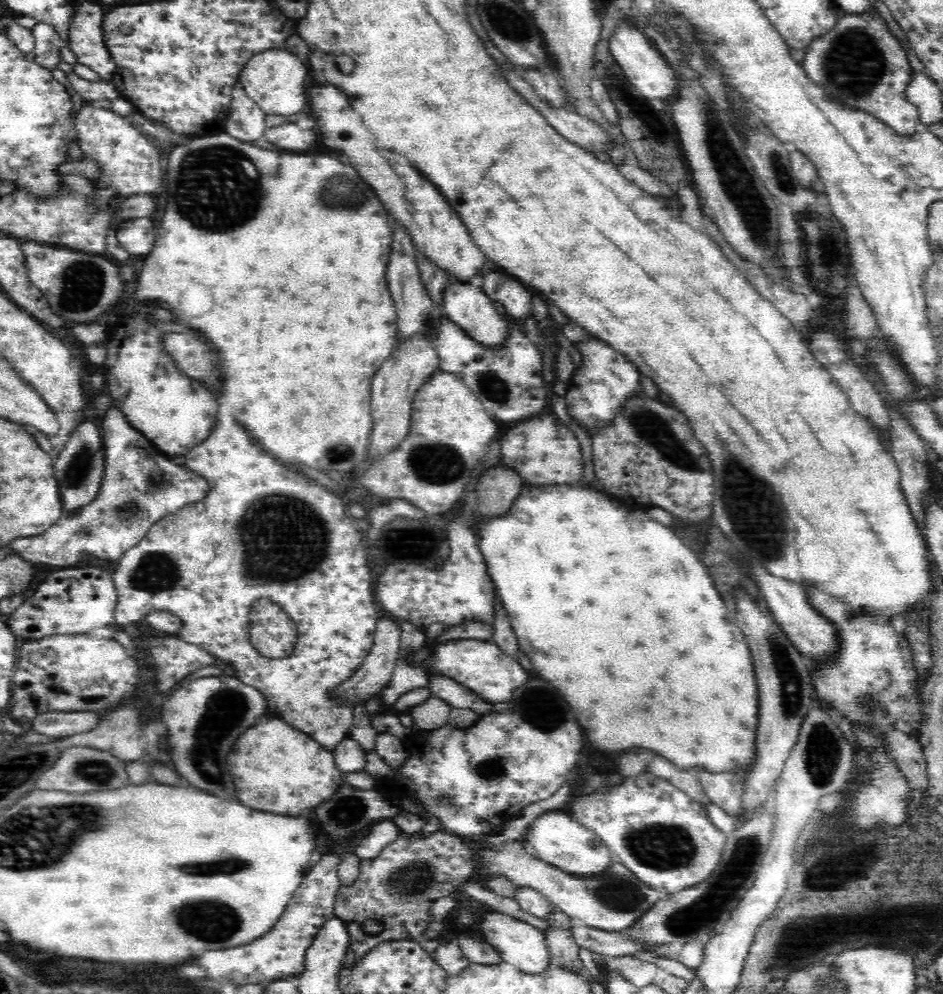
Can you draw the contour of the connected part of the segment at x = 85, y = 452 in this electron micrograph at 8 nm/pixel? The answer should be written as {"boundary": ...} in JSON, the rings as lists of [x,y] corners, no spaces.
{"boundary":[[[82,422],[70,434],[70,440],[66,442],[64,450],[59,453],[56,463],[53,465],[63,512],[69,516],[81,513],[82,508],[90,505],[100,492],[105,470],[101,434],[102,432],[94,422]]]}

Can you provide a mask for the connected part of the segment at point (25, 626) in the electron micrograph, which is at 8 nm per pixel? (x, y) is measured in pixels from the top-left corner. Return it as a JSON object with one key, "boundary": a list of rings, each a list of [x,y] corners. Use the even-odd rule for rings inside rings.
{"boundary":[[[68,568],[57,570],[34,587],[25,601],[16,607],[4,621],[17,638],[46,638],[46,636],[84,633],[94,628],[108,626],[113,622],[113,610],[117,592],[110,570],[100,568]]]}

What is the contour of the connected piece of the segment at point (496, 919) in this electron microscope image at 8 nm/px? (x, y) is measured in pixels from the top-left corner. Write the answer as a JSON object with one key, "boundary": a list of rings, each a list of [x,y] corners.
{"boundary":[[[490,912],[480,918],[478,926],[486,944],[490,944],[497,951],[504,963],[510,963],[528,974],[542,974],[546,972],[547,966],[550,966],[551,955],[546,946],[546,934],[522,919],[512,918],[502,912]]]}

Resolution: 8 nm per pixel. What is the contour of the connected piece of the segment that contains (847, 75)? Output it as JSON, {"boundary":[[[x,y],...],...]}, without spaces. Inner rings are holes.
{"boundary":[[[878,6],[873,7],[865,16],[845,13],[844,18],[836,23],[833,30],[826,32],[821,38],[814,38],[812,45],[804,50],[804,60],[798,63],[804,67],[809,78],[822,86],[834,101],[873,114],[902,135],[916,133],[922,130],[918,126],[917,108],[911,102],[907,102],[903,96],[906,86],[910,84],[913,69],[908,63],[906,50],[892,34],[885,20],[880,17],[876,11],[878,8]]]}

